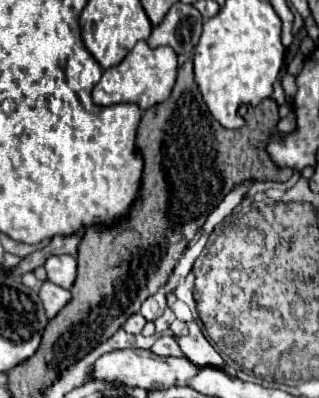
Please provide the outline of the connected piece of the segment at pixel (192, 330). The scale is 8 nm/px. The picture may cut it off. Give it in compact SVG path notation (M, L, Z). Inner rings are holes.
M195 322L189 324L189 334L183 338L177 338L181 350L187 354L187 358L197 364L197 366L213 366L213 368L223 368L223 358L219 352L207 342L203 332Z

